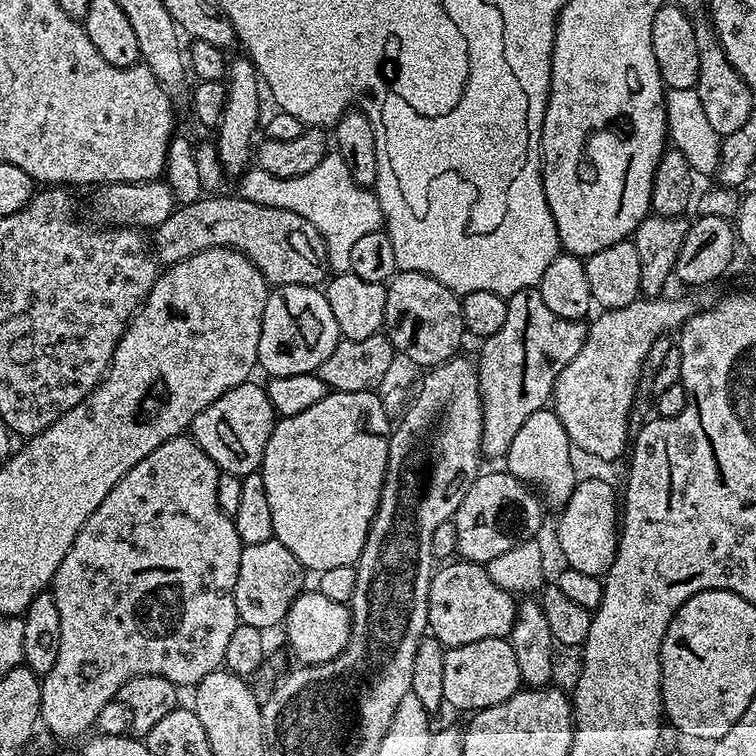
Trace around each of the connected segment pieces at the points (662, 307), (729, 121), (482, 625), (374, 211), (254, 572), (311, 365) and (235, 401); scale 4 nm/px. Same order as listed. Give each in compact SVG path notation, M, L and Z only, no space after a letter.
M692 290L689 296L672 296L669 300L664 300L665 298L637 298L634 302L630 302L626 306L621 308L610 308L601 311L600 317L597 318L593 324L589 323L587 325L588 333L586 338L582 342L582 350L578 350L578 354L574 354L574 359L570 361L570 366L566 366L566 370L562 370L558 374L556 379L556 385L552 391L552 398L550 401L551 407L554 409L557 418L562 422L562 426L566 430L568 435L568 440L573 446L573 449L585 452L588 456L597 456L600 460L616 460L620 455L625 455L626 449L630 444L630 432L628 436L628 415L633 415L634 405L636 402L636 383L639 381L639 371L642 367L642 360L646 356L647 350L650 348L650 344L654 342L656 336L666 335L675 333L677 330L684 327L684 323L687 322L691 316L696 316L699 312L703 312L705 308L709 308L711 304L714 303L714 296L711 296L711 291L708 290Z
M697 23L694 38L698 42L698 82L695 90L698 99L702 101L702 110L706 113L710 127L723 138L734 134L734 130L738 130L744 125L746 118L750 118L750 110L754 106L754 94L750 86L746 86L738 70L730 66L720 45L720 39L716 36L716 29L711 23Z
M460 558L437 567L432 573L428 595L428 626L431 635L435 636L436 641L443 644L445 649L466 646L466 642L482 642L482 638L507 637L514 626L516 607L517 601L513 593L502 590L502 586L498 586L494 578L490 578L485 565L469 563Z
M335 150L324 155L322 162L318 162L314 170L309 170L307 174L298 174L298 178L286 178L285 180L274 178L266 174L266 170L252 166L239 177L238 182L240 182L239 195L245 196L250 202L258 202L271 208L285 208L294 214L302 214L302 218L306 218L306 222L310 222L310 226L314 226L314 230L322 234L328 255L328 267L336 274L348 271L354 242L358 242L366 234L381 231L384 223L384 211L380 209L380 200L375 191L354 182L354 178L350 176L350 170L346 170L346 162L342 162L340 153Z
M275 538L257 544L245 544L238 562L238 574L234 586L234 602L240 615L239 623L249 624L261 630L279 629L288 617L292 604L305 591L306 569Z
M281 284L273 287L266 298L256 362L261 369L268 371L269 377L316 372L322 362L330 358L330 353L341 338L330 302L319 287L311 284Z
M249 382L226 390L222 398L210 402L210 406L206 406L206 410L202 410L192 420L190 435L198 446L202 446L202 450L215 462L221 473L228 475L229 472L230 475L236 476L235 478L243 478L259 469L266 450L266 442L270 442L270 434L274 430L277 419L267 391L261 385L259 388L255 382Z

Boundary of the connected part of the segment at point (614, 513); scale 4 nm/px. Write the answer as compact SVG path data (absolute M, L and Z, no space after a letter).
M584 480L577 483L570 498L559 509L560 525L554 528L567 567L582 570L582 574L603 577L616 557L618 539L618 492L604 480Z

